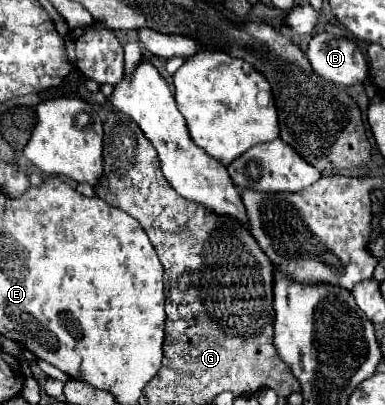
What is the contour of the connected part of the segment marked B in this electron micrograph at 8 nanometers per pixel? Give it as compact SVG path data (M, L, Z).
M318 32L310 40L306 56L316 74L340 86L352 86L356 82L362 82L368 74L364 54L346 36Z

